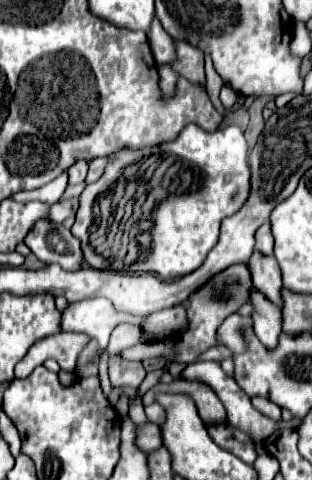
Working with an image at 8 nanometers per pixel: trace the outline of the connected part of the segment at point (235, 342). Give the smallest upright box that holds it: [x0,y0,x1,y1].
[219,315,251,351]

